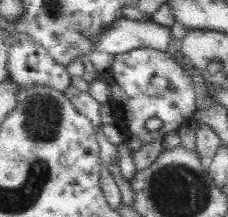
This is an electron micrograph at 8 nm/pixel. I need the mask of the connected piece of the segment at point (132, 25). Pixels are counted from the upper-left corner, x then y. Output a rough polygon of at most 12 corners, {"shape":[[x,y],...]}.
{"shape":[[117,19],[97,51],[139,47],[169,52],[173,30],[153,20]]}

